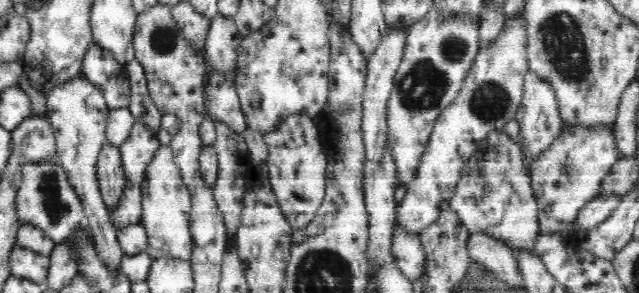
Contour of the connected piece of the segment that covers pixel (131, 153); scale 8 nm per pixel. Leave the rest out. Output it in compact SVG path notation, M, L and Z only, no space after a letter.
M141 122L134 123L128 139L119 147L128 184L139 185L145 179L145 169L160 147L155 130Z

